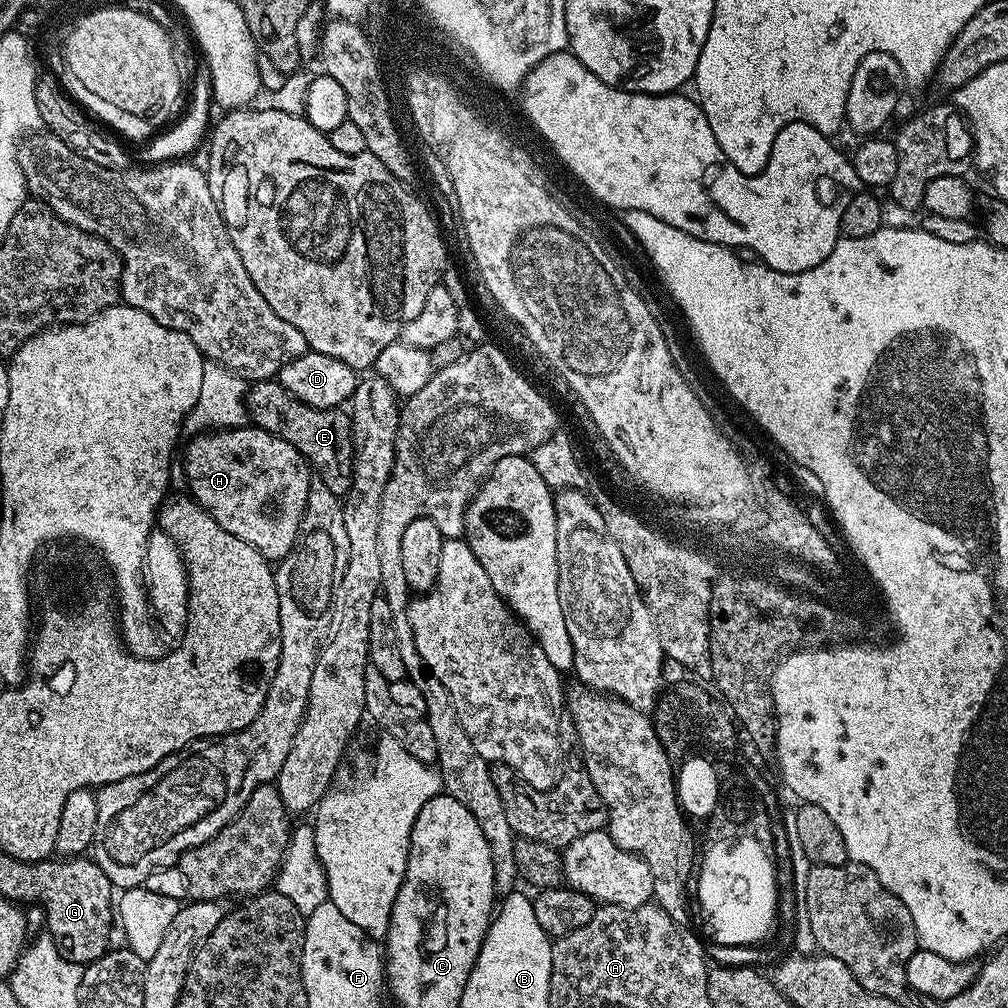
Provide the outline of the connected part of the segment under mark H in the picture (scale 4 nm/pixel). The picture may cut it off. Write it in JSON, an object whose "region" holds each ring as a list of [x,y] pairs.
{"region":[[[255,426],[212,430],[207,434],[193,436],[187,442],[189,444],[188,449],[184,452],[184,476],[188,479],[189,489],[187,488],[187,491],[192,499],[198,501],[210,513],[214,518],[214,522],[218,522],[218,526],[222,526],[222,530],[234,534],[234,538],[242,538],[242,542],[250,542],[250,546],[254,546],[254,550],[258,550],[269,562],[279,562],[284,557],[289,556],[296,546],[296,539],[300,536],[300,523],[304,520],[308,490],[313,482],[313,477],[310,475],[310,465],[305,460],[304,455],[298,450],[294,450],[294,446],[290,446],[290,442],[286,442],[282,438],[278,438],[274,434]]]}

